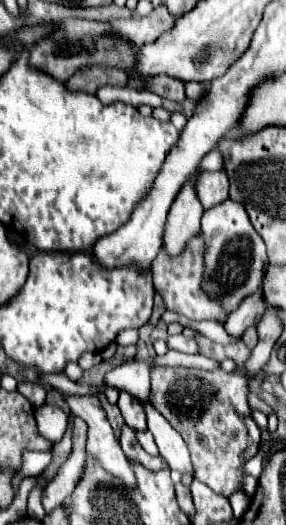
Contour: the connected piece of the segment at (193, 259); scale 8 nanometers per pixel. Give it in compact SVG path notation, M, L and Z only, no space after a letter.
M199 235L199 239L191 239L191 243L187 245L187 251L179 259L167 259L167 255L163 255L163 247L161 247L161 251L151 267L153 267L155 289L165 299L165 305L169 311L185 315L187 319L193 319L193 321L203 321L203 319L211 319L217 323L227 321L227 313L223 311L223 307L219 307L219 301L203 295L203 291L201 291L201 275L203 275L203 239L201 239L201 235Z

